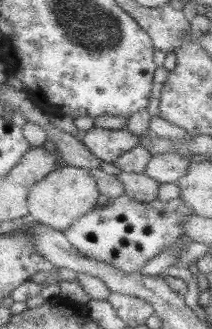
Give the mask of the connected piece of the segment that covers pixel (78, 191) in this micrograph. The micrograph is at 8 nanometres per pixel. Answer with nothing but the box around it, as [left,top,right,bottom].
[29,164,102,232]

